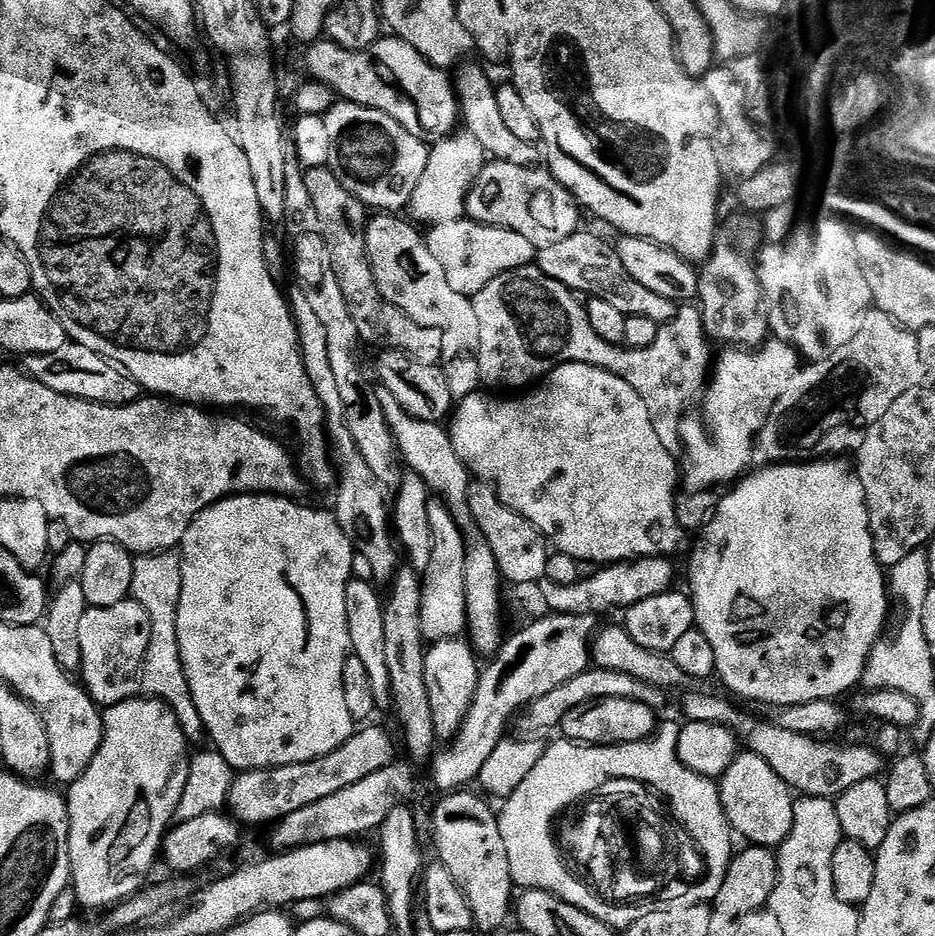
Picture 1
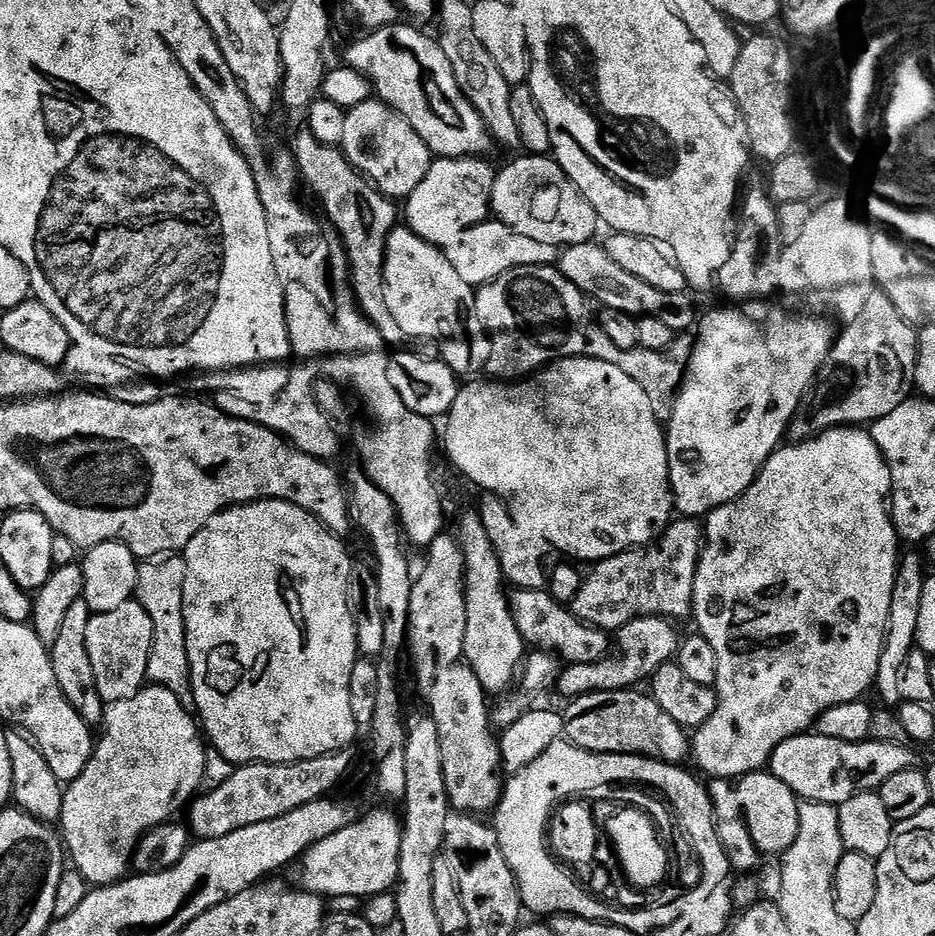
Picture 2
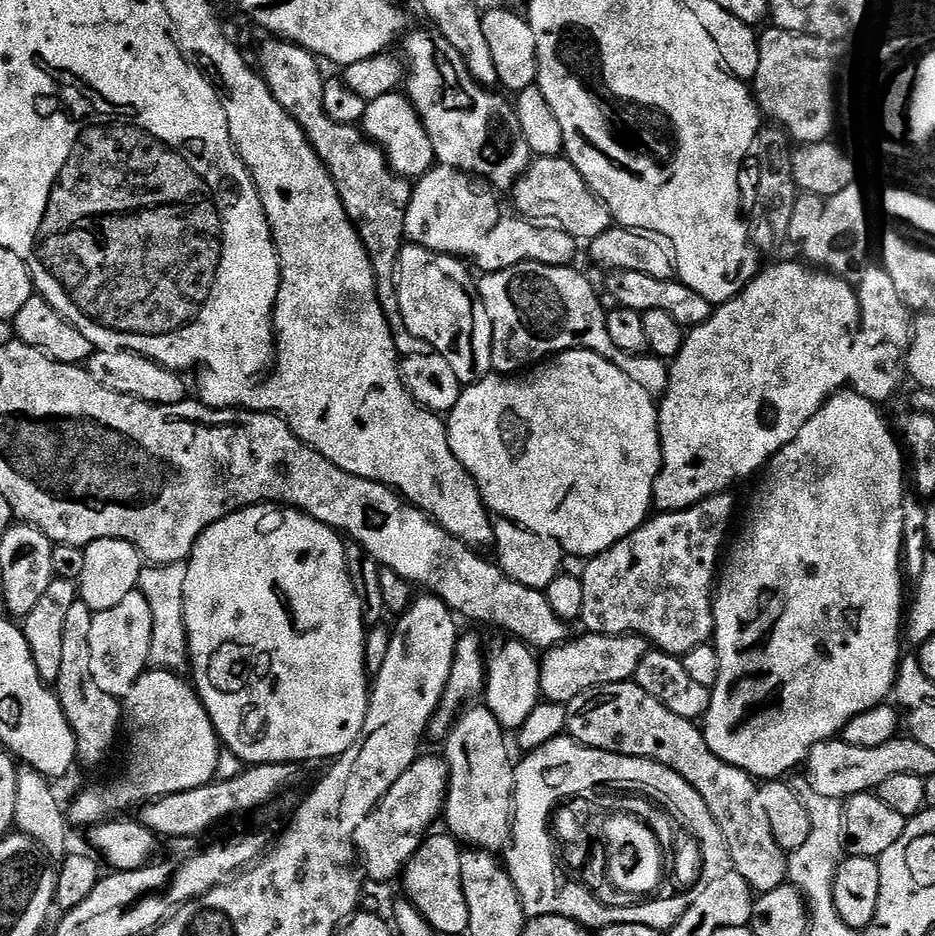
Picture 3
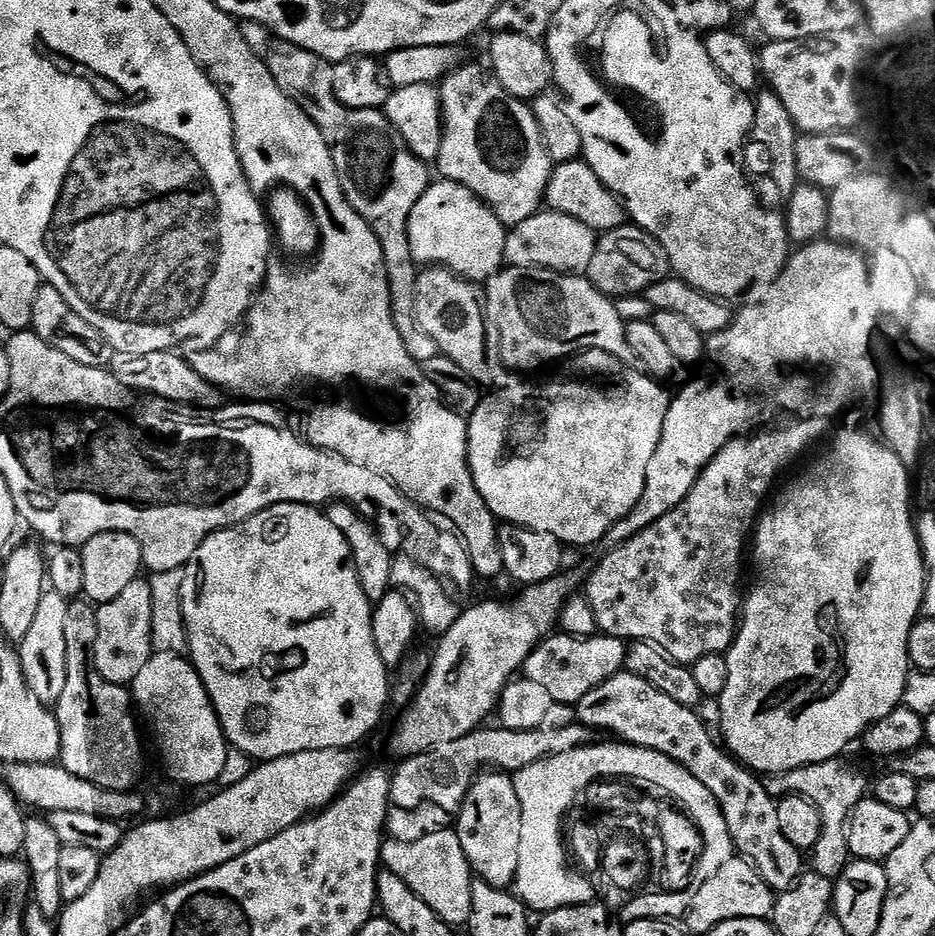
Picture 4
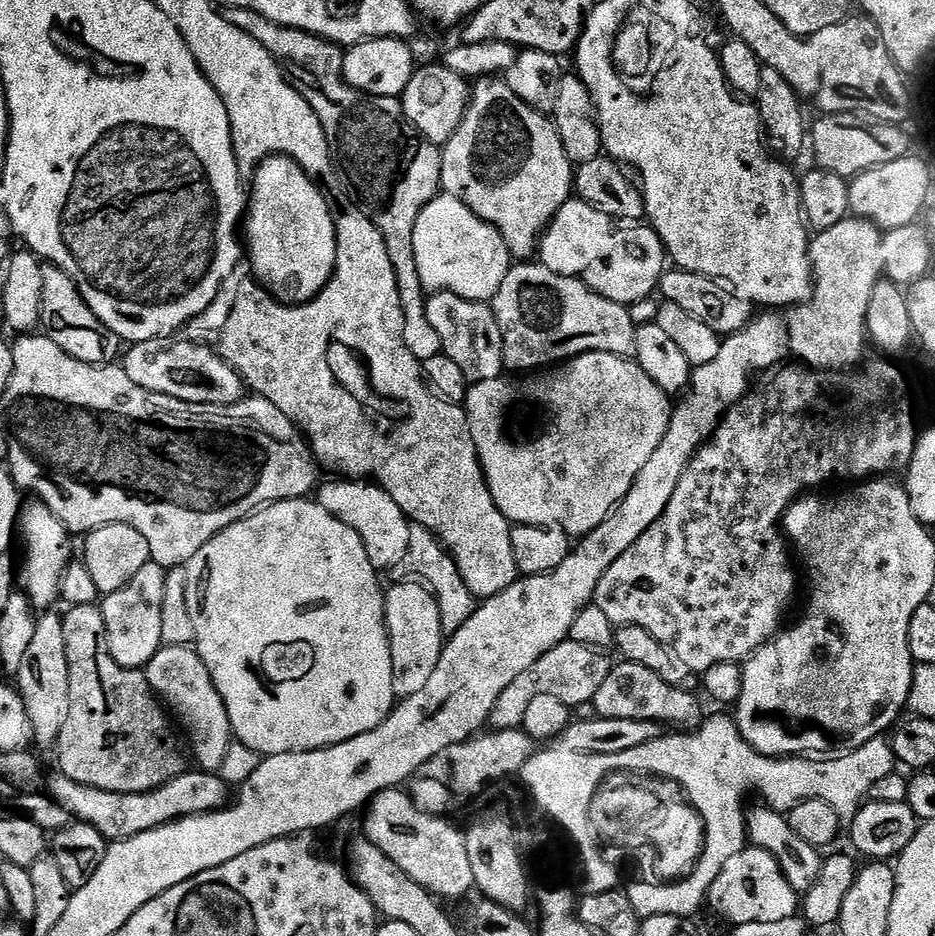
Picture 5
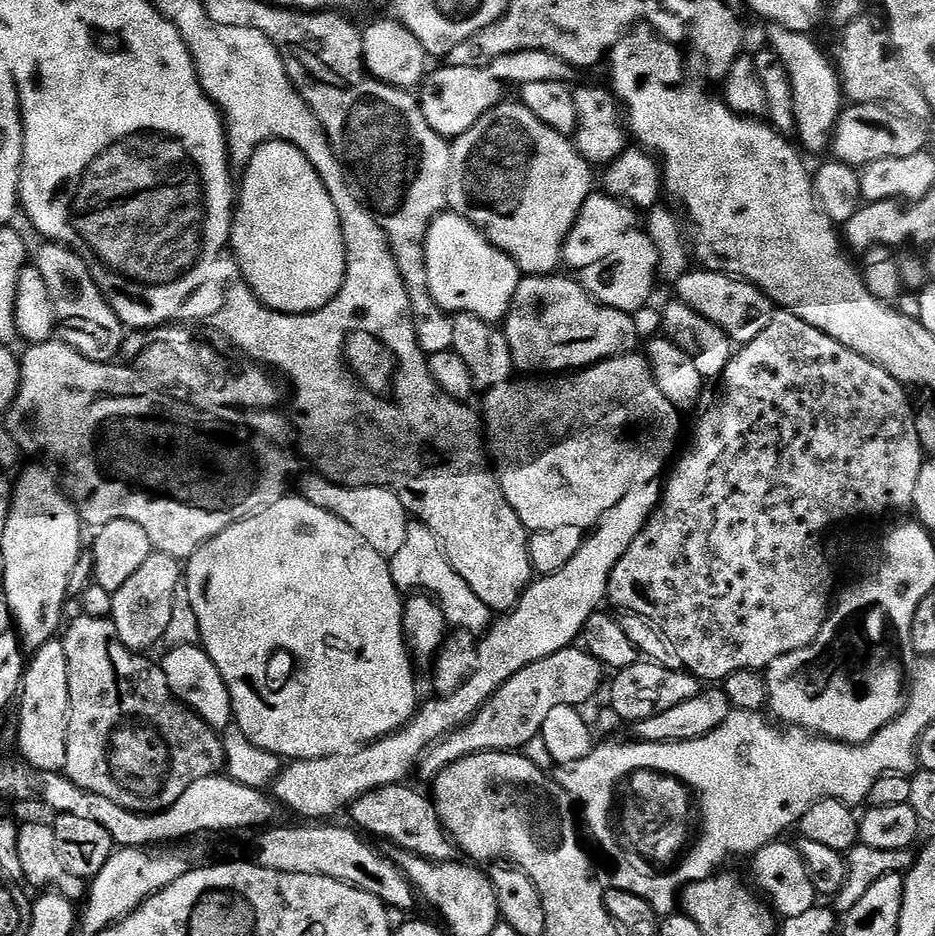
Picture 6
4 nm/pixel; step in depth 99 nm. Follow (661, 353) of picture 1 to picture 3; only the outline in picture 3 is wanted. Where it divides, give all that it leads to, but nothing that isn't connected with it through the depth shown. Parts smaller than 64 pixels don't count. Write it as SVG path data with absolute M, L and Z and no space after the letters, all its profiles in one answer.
M519 264L518 266L510 266L501 272L490 272L479 281L479 289L481 300L485 304L486 312L490 316L490 322L493 323L493 369L500 374L520 374L525 370L531 369L533 366L549 359L557 352L568 352L572 348L584 348L587 352L597 352L599 356L605 356L610 363L618 366L630 378L634 378L634 382L638 382L638 386L642 386L642 390L649 392L653 398L663 397L664 392L668 388L668 374L670 371L669 361L661 360L658 356L645 354L643 356L635 356L626 350L618 350L618 346L614 346L614 342L608 333L608 322L606 319L606 308L600 305L600 300L596 297L596 288L583 276L580 272L575 272L575 267L561 266L558 264Z

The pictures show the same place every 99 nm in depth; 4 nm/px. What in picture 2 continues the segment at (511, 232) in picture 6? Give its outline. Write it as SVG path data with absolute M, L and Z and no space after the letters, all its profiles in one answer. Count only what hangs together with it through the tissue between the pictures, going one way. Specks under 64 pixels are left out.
M404 23L364 34L345 50L343 63L372 81L375 95L414 126L418 138L426 142L433 157L480 158L488 154L484 152L494 148L492 133L478 110L462 94L458 78L454 78L454 66L450 66L450 58L443 53L439 39L432 37L431 40L426 33Z

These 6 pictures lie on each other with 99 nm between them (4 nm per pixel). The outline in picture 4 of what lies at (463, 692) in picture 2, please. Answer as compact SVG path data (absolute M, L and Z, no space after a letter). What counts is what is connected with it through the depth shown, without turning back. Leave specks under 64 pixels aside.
M495 770L477 776L460 806L454 831L462 842L468 865L479 879L495 888L511 889L518 874L518 854L522 851L522 806L511 775Z

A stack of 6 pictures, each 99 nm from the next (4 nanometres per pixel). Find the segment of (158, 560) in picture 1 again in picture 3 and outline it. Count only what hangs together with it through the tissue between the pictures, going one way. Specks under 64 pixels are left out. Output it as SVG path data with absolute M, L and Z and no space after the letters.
M187 563L154 564L141 567L138 591L150 602L154 614L154 634L150 638L150 664L161 672L184 674L189 671L188 631L186 630Z

